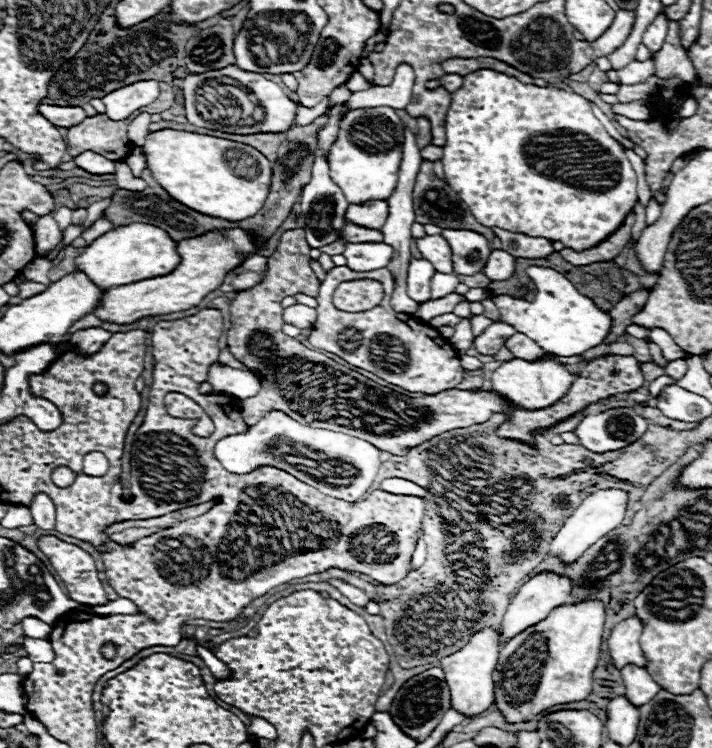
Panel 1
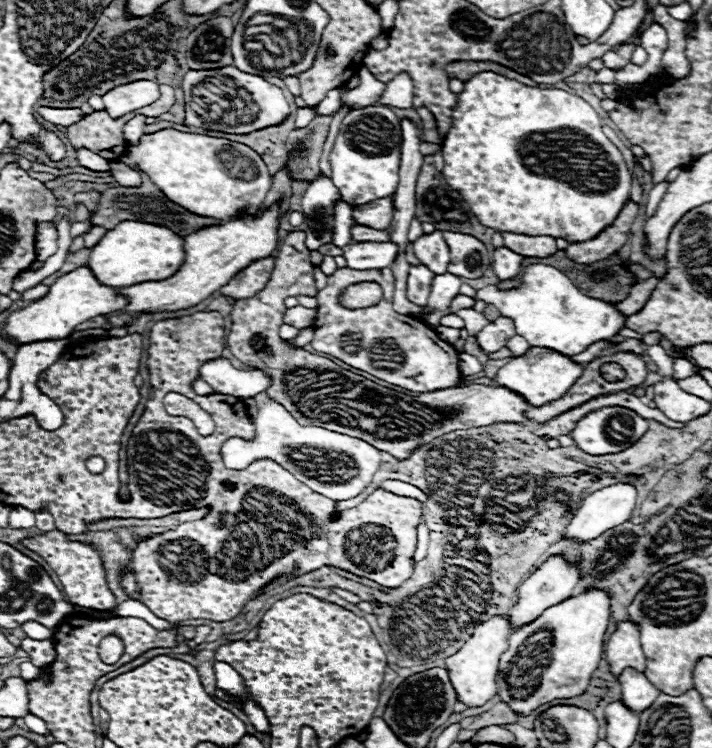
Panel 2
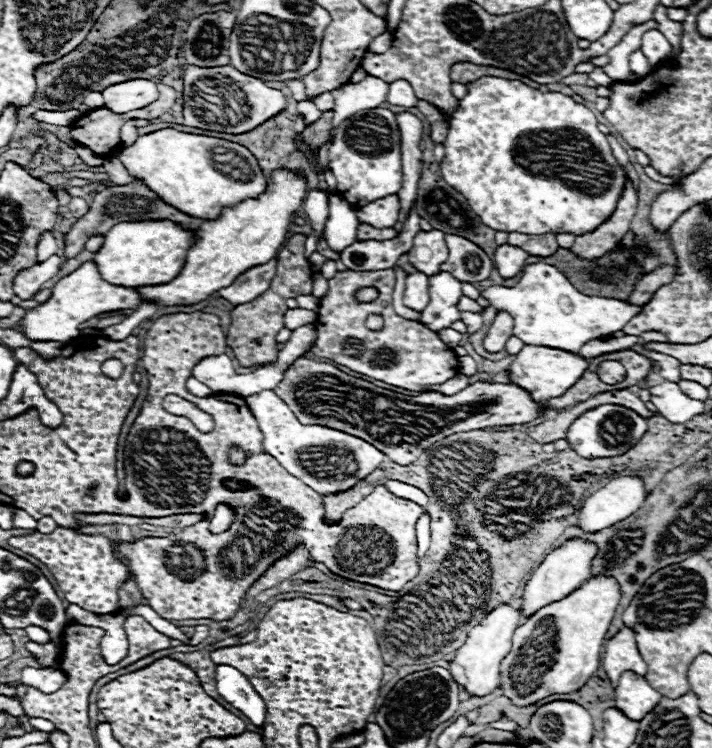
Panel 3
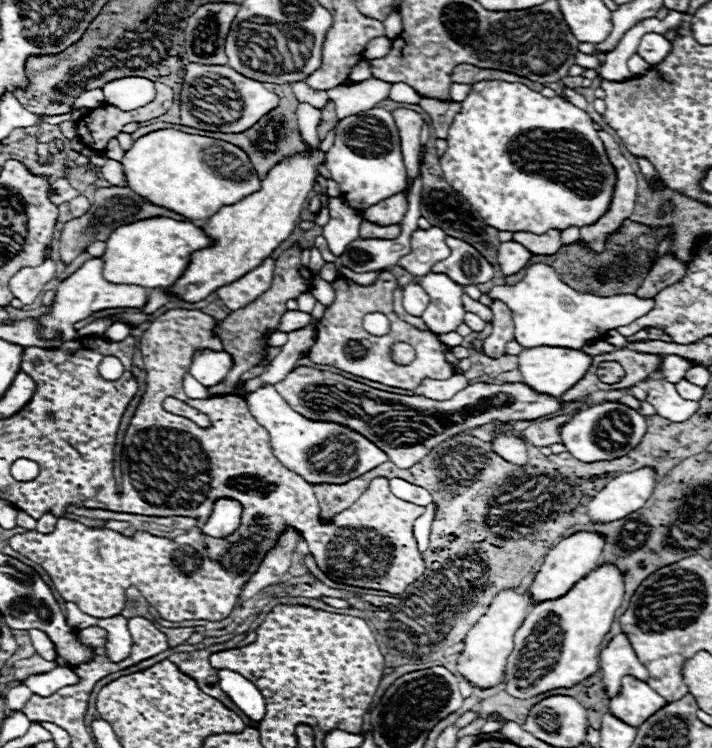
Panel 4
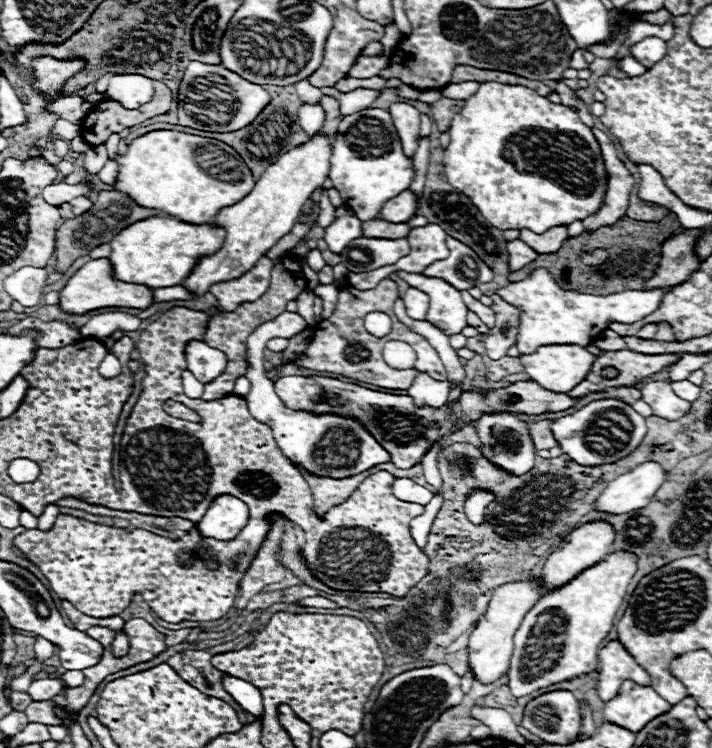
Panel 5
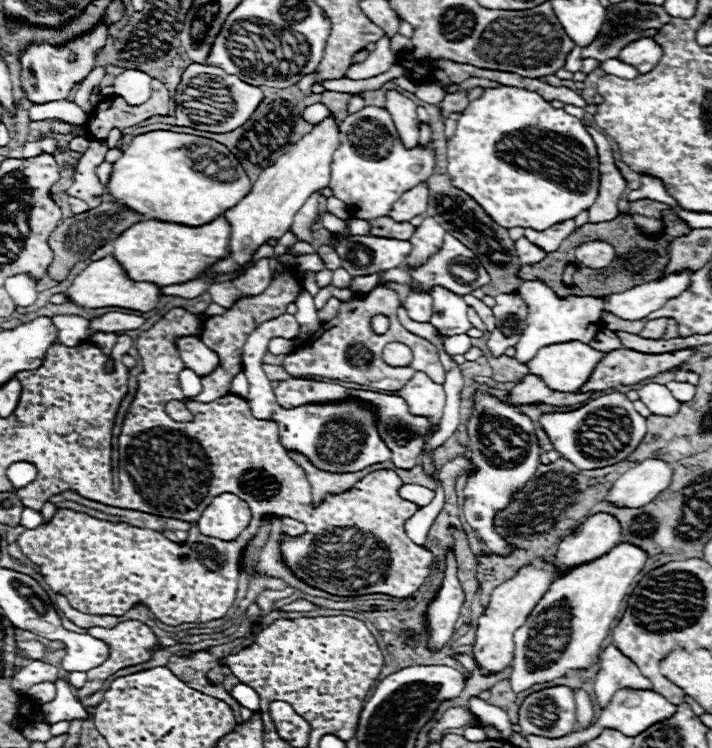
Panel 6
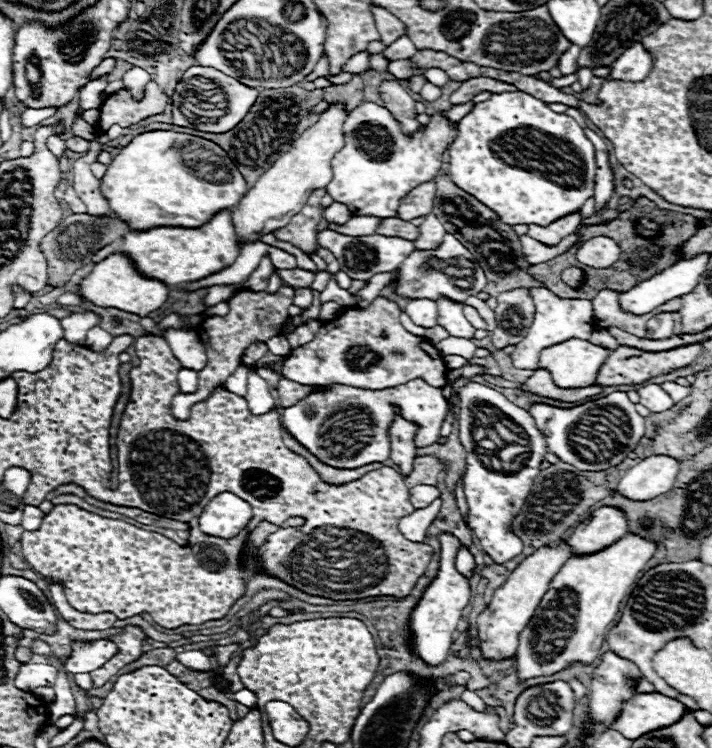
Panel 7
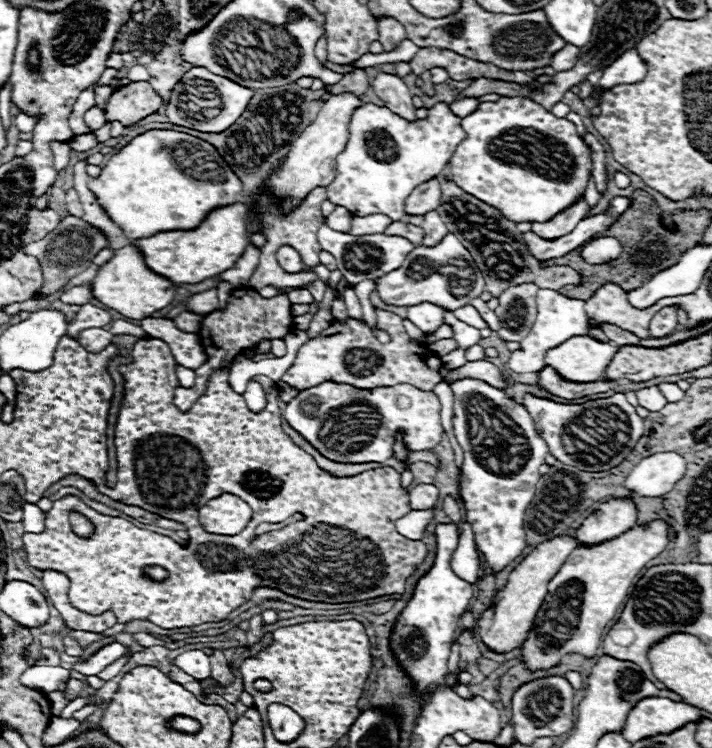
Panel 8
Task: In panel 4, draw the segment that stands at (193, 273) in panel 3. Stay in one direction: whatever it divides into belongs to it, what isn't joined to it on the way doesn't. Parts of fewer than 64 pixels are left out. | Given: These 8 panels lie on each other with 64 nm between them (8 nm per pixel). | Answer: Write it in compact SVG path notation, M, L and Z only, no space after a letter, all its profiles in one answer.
M320 148L288 156L276 166L272 166L268 176L262 178L260 192L250 194L248 198L242 198L232 206L224 206L220 212L208 218L202 228L218 244L214 248L194 252L180 282L170 286L170 290L180 294L180 298L186 302L198 302L212 294L218 286L230 284L242 278L248 270L254 270L296 228L300 210L316 184L320 164L326 164L326 152Z

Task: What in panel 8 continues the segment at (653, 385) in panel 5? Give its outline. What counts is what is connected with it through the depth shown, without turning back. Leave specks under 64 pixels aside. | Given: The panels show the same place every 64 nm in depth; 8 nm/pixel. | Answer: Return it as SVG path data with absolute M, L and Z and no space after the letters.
M650 386L650 388L642 388L642 390L636 390L636 396L638 396L638 402L642 408L650 410L650 412L656 412L656 410L662 410L668 402L666 398L660 394L658 386Z

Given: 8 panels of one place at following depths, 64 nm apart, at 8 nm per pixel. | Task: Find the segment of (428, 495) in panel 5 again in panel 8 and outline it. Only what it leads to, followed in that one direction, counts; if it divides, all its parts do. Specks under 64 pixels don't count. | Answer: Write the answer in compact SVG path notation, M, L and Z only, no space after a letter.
M418 484L408 492L408 500L410 500L410 508L412 510L428 510L436 504L440 492L434 484Z

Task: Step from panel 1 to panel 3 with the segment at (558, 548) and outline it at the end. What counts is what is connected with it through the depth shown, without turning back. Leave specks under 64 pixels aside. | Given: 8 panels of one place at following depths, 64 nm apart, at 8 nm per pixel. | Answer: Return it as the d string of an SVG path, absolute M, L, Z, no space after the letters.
M620 476L594 492L580 510L582 530L596 532L626 516L632 516L646 500L644 482L638 476Z

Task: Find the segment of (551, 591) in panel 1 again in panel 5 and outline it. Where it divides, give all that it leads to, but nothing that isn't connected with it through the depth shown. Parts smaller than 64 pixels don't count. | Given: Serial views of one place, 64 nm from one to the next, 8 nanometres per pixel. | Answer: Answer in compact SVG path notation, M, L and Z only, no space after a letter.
M592 520L588 524L582 524L580 528L572 530L558 546L556 550L548 556L544 570L542 570L542 584L546 590L550 588L558 588L566 582L570 582L576 574L580 574L582 570L586 570L588 566L594 566L596 562L604 560L606 554L610 554L612 550L612 542L614 542L614 526L610 526L604 520Z

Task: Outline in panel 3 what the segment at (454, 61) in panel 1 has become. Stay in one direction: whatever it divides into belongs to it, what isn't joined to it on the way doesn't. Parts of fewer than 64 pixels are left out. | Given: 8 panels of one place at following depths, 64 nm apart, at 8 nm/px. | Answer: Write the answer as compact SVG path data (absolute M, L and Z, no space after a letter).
M460 62L460 64L454 64L450 68L450 78L452 82L460 82L460 84L468 84L468 82L474 82L476 78L482 78L482 76L492 75L501 77L507 80L519 80L524 84L539 89L540 84L520 76L520 74L514 74L510 70L502 70L502 68L492 68L492 66L476 66L476 64L470 64L470 62Z

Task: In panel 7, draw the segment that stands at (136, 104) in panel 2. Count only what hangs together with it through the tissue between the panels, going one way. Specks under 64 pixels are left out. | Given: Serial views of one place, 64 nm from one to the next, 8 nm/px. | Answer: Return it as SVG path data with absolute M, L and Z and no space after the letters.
M134 66L124 74L122 80L124 80L124 88L128 88L134 94L134 98L140 100L142 92L144 92L144 86L150 82L150 74L144 68Z

